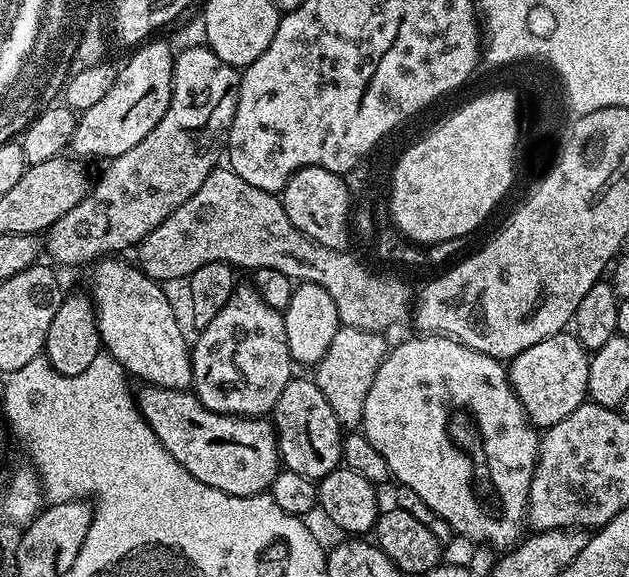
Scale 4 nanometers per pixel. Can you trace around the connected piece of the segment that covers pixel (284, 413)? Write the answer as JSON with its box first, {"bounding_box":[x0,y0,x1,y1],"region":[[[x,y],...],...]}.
{"bounding_box":[271,378,343,482],"region":[[[294,378],[283,386],[283,394],[279,394],[279,402],[271,413],[271,423],[277,432],[277,448],[281,451],[282,465],[288,471],[303,474],[303,478],[316,482],[342,467],[343,427],[313,378]]]}

